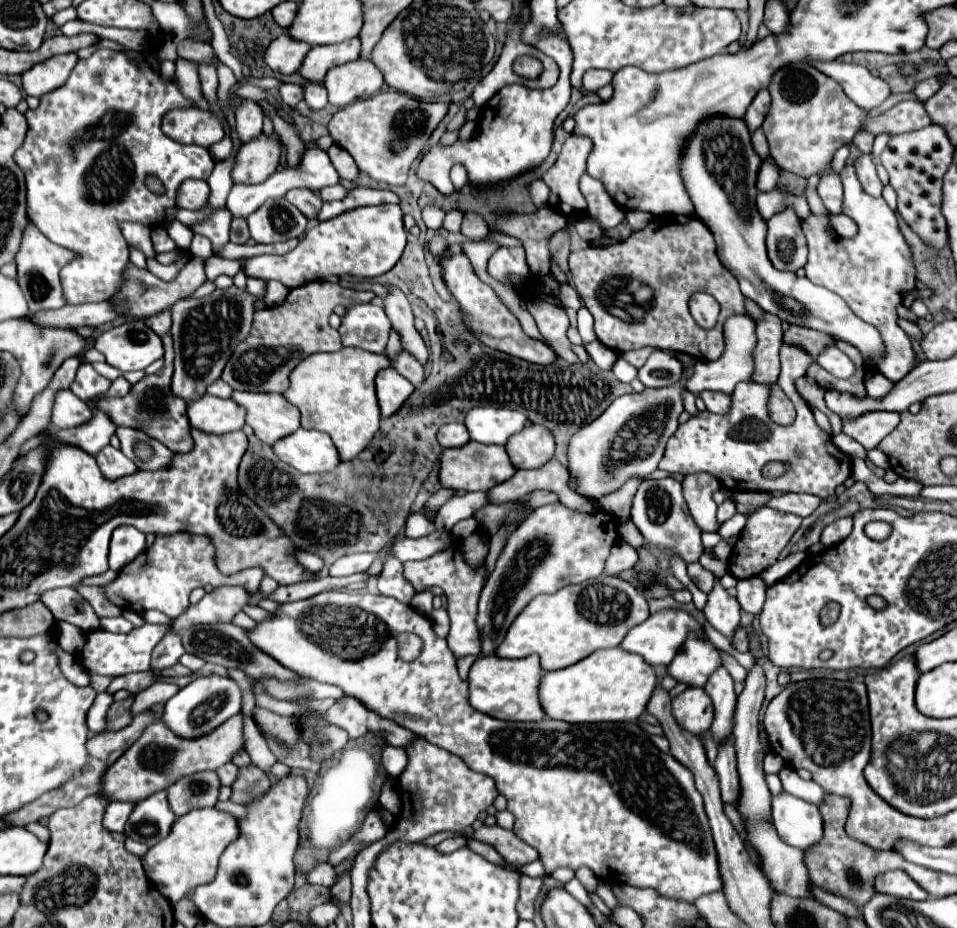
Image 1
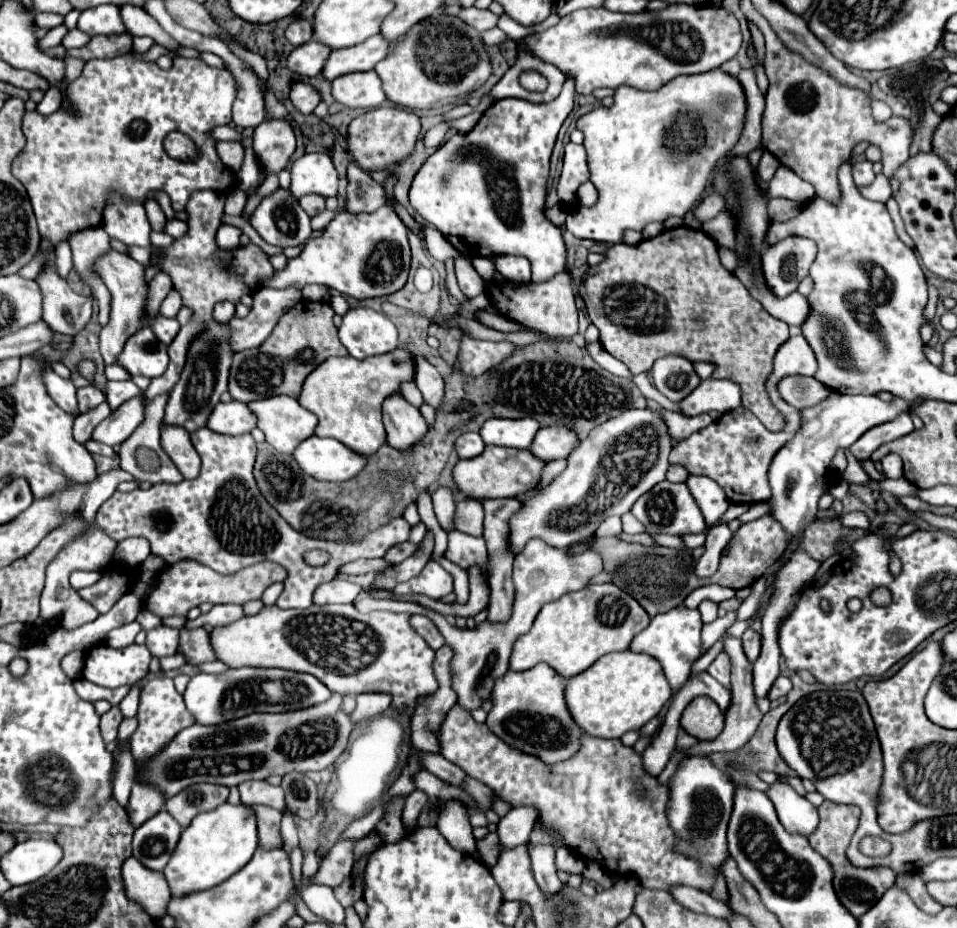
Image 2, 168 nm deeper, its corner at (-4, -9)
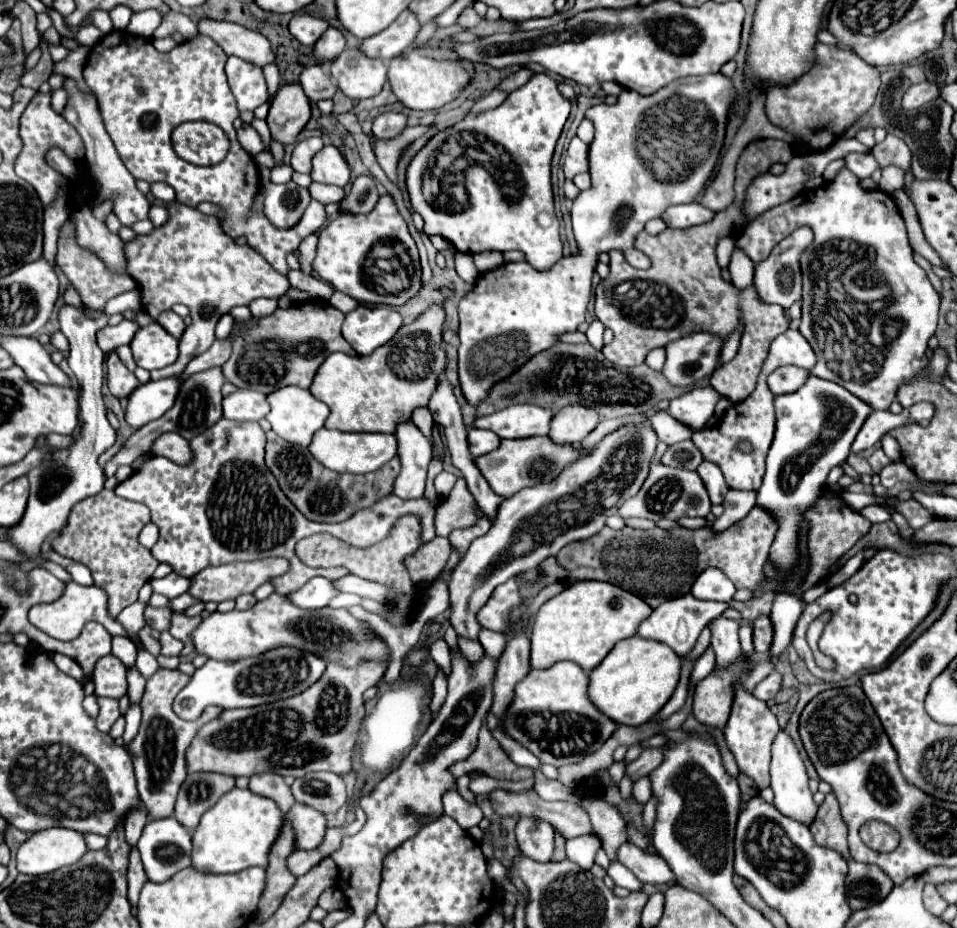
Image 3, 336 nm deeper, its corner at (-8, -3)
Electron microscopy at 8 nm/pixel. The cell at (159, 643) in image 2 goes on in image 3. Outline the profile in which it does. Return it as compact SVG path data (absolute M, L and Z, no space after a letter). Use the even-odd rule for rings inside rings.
M146 605L144 619L146 619L146 623L152 629L164 631L164 629L170 629L170 613L172 611L168 607L152 607L152 605Z

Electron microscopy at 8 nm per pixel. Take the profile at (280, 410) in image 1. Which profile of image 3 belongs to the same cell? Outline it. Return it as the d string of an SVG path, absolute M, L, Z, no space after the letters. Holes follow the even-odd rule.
M284 387L268 395L270 413L266 419L282 439L298 445L308 445L312 435L324 427L330 415L326 403L318 401L310 391L300 387Z

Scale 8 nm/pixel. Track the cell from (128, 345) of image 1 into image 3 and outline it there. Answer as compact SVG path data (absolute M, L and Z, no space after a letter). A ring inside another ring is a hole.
M158 323L140 327L130 347L136 365L148 371L162 369L178 359L178 339L168 335L168 331L164 331L164 327L160 327Z

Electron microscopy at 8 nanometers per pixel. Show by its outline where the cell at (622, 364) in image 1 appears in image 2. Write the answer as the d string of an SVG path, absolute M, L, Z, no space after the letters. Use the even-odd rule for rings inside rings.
M600 343L586 345L586 349L590 351L592 359L594 359L598 365L602 365L606 371L610 371L610 373L614 373L614 375L618 375L618 377L628 377L628 379L632 379L630 369L628 369L622 361L618 361L618 359L614 359L610 353L606 353Z

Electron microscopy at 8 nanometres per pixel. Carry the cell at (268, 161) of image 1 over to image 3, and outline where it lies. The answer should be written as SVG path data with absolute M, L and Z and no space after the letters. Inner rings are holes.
M300 83L282 85L270 103L270 113L266 119L272 137L284 145L290 145L304 129L308 119L310 99L304 95L304 89L300 89Z

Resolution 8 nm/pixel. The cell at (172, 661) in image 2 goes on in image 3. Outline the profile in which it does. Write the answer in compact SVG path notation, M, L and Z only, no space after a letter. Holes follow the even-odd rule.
M162 631L160 633L160 653L162 655L180 655L180 651L182 651L182 647L184 647L184 643L180 643L178 639L174 639L168 631Z

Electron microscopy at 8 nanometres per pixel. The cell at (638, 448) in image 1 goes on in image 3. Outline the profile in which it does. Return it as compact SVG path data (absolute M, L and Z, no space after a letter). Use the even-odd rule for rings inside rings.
M642 425L640 429L622 427L616 433L606 435L592 449L592 453L588 457L584 457L584 459L572 463L570 467L566 467L560 473L560 477L554 479L552 483L542 483L542 485L536 485L536 487L528 487L528 489L518 491L514 497L504 499L496 519L492 521L490 531L486 535L474 539L472 545L468 547L468 551L464 553L464 557L452 569L452 575L450 575L450 581L448 581L450 611L452 611L450 613L450 625L454 627L456 635L466 637L466 639L478 639L478 633L480 633L482 625L478 623L476 613L480 611L480 607L484 607L484 603L488 601L494 587L498 587L500 583L518 575L520 571L530 571L530 569L538 567L540 561L544 561L548 557L554 557L564 545L568 545L570 541L576 541L576 539L566 541L566 537L588 539L588 537L596 535L604 527L606 517L616 515L618 507L626 499L630 499L632 495L638 493L640 485L648 477L648 465L652 461L656 443L658 443L658 437L656 437L656 433L650 425Z

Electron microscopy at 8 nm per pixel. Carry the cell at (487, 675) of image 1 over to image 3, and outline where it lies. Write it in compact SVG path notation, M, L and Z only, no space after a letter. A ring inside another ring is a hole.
M560 661L550 669L532 669L528 677L516 685L514 701L504 717L506 733L520 745L524 745L528 751L532 751L540 759L540 763L548 763L554 767L580 763L586 755L596 753L618 727L616 721L612 721L594 707L594 703L588 697L588 683L588 673L584 673L584 669L572 661Z

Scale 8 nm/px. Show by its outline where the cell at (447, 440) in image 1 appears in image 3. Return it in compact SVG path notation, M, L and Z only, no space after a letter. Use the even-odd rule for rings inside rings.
M470 429L468 431L468 443L470 443L470 451L474 457L486 455L490 451L494 451L500 445L500 437L492 431L486 429Z

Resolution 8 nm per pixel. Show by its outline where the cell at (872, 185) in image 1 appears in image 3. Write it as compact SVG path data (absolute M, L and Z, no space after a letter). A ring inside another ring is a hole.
M848 153L844 161L846 167L852 169L858 179L866 179L878 169L878 161L872 155L864 155L864 153Z

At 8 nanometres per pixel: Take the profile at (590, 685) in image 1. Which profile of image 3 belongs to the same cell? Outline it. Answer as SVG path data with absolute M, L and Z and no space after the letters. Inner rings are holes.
M640 635L620 641L606 659L590 671L588 695L592 703L620 725L638 727L654 717L672 697L680 679L682 659L664 643Z

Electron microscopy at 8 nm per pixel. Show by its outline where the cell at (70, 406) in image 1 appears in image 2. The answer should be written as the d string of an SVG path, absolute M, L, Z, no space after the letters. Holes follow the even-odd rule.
M52 369L46 371L44 375L44 383L46 389L50 393L50 397L56 401L56 405L60 409L64 409L70 415L78 415L78 399L76 399L76 387L72 385L72 381L62 379L60 375L56 375Z

